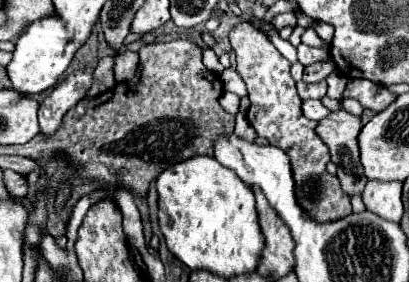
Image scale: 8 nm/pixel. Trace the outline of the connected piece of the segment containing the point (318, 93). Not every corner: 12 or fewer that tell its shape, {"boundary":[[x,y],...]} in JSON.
{"boundary":[[298,81],[300,99],[320,99],[326,95],[326,81]]}

